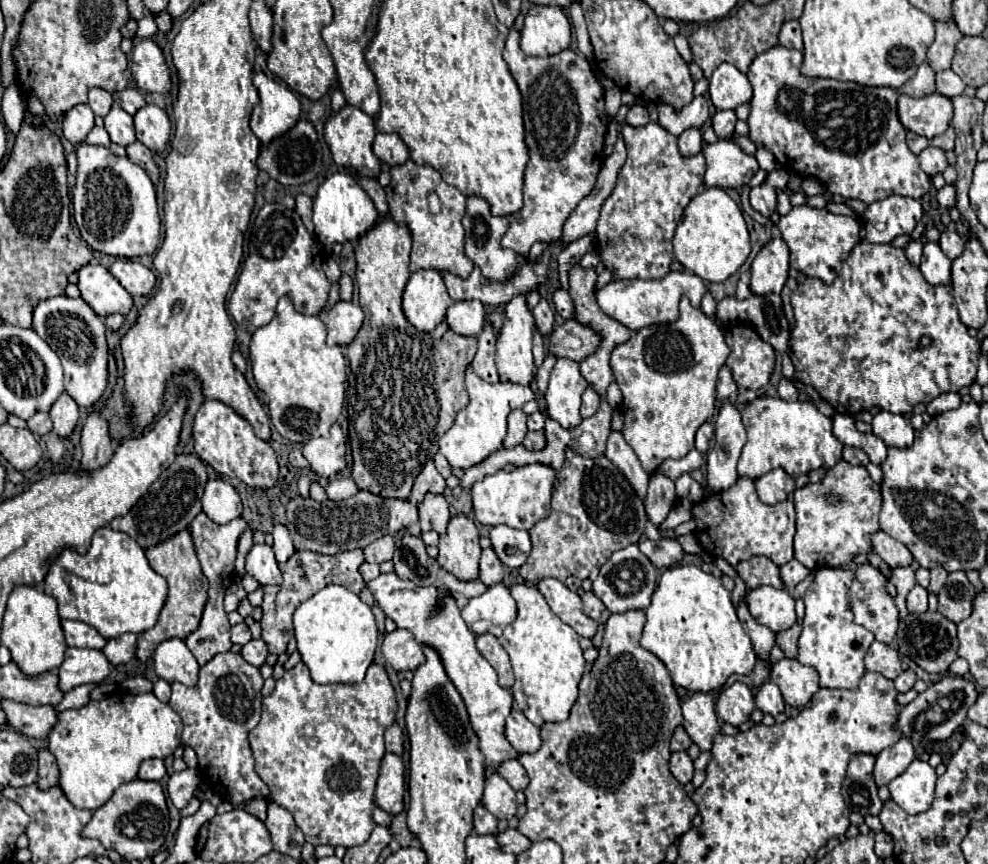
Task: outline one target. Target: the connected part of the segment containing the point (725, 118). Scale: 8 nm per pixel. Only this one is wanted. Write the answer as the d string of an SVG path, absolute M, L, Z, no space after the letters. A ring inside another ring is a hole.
M717 111L711 117L711 123L713 123L713 131L719 139L731 139L731 135L735 131L735 123L737 123L735 111Z

